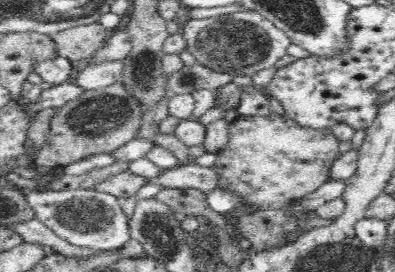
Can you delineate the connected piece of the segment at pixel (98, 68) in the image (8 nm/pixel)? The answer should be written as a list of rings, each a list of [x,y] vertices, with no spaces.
[[[124,60],[91,63],[73,79],[73,82],[83,92],[109,87],[120,82],[123,69]]]

